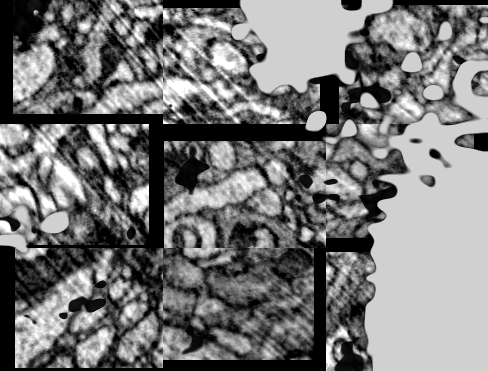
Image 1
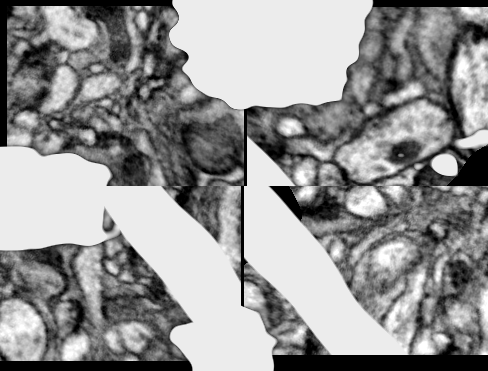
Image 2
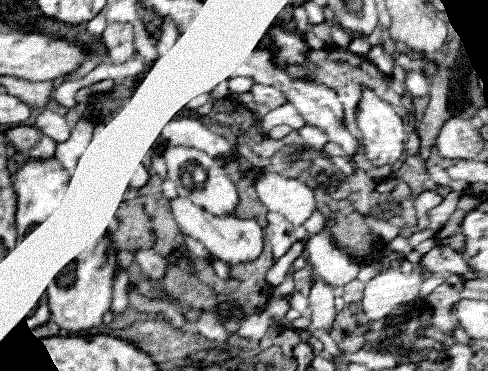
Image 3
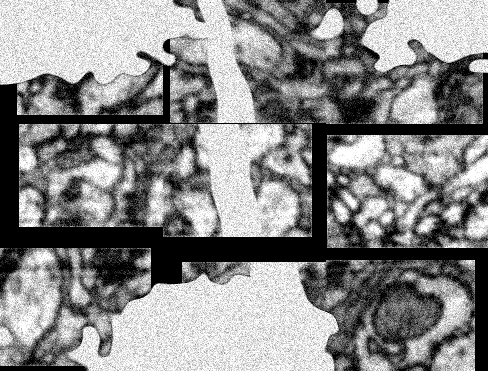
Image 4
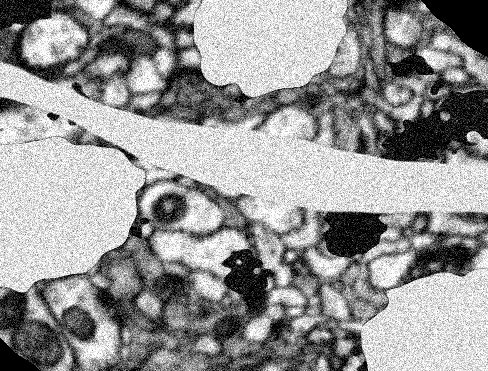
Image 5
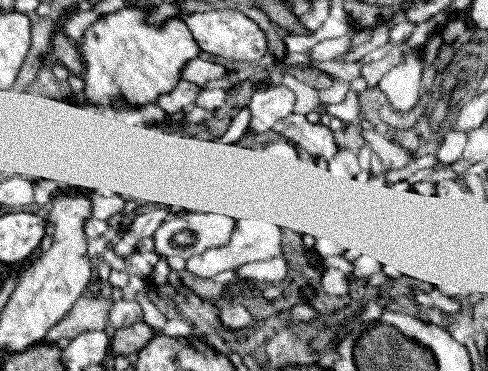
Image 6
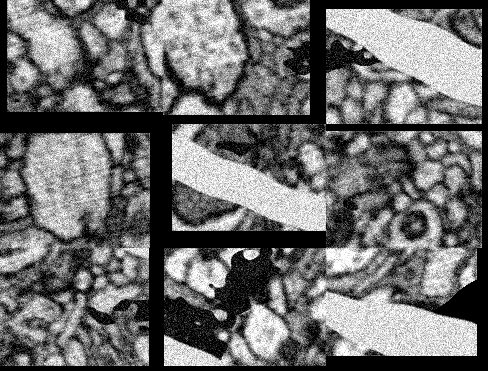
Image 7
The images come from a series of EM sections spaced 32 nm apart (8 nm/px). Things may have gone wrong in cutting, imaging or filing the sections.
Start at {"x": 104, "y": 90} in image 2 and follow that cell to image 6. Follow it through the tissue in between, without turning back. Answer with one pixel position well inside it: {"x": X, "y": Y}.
{"x": 389, "y": 155}

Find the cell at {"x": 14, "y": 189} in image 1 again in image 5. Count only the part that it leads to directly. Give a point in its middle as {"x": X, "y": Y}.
{"x": 52, "y": 39}

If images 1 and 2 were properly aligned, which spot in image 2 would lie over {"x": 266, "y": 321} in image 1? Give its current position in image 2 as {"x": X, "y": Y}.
{"x": 409, "y": 50}

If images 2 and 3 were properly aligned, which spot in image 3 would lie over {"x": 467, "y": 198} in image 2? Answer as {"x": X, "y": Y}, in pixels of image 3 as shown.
{"x": 405, "y": 226}

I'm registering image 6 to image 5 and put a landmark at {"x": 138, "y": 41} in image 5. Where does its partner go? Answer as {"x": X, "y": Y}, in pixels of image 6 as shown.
{"x": 75, "y": 192}

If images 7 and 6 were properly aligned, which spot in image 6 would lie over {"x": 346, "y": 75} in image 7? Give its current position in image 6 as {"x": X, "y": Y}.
{"x": 358, "y": 95}

